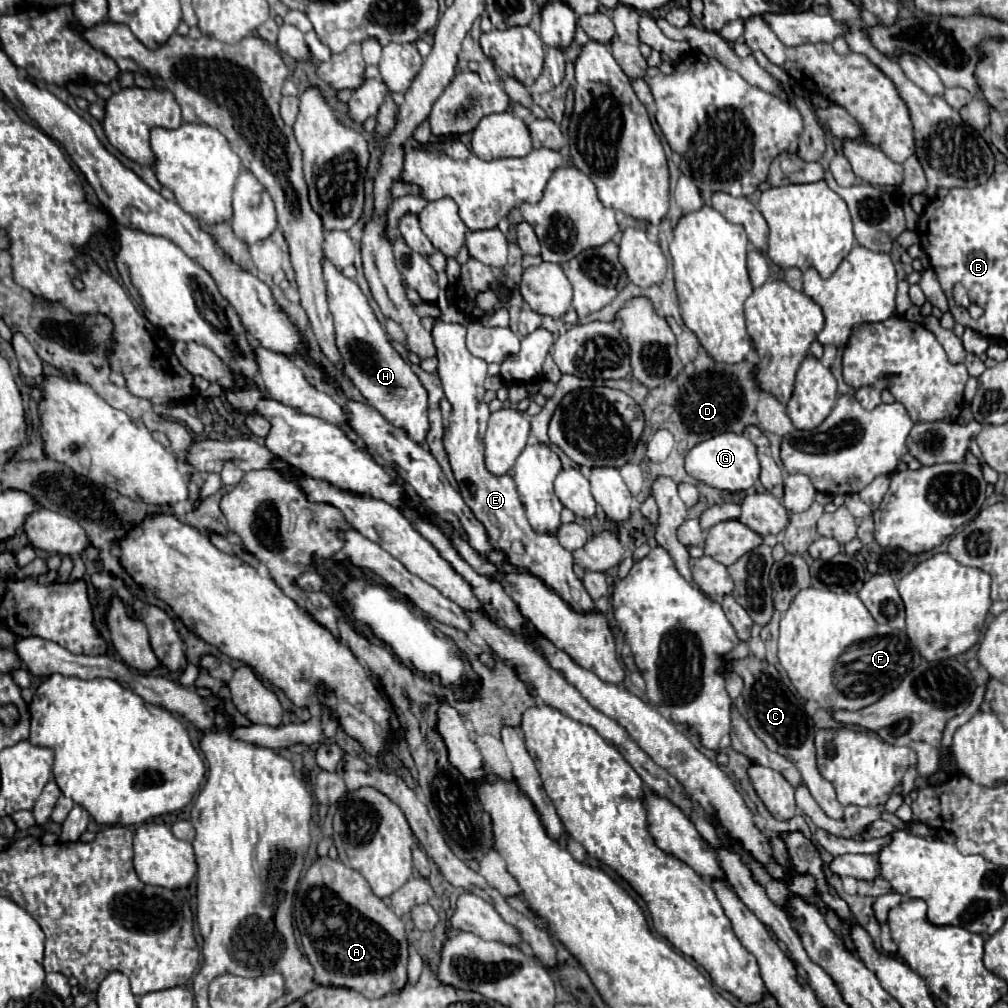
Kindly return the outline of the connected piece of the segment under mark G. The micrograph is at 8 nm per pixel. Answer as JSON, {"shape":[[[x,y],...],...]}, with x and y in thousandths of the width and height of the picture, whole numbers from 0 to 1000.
{"shape":[[[714,430],[704,434],[681,449],[681,467],[688,475],[720,487],[740,487],[744,485],[754,471],[754,459],[750,453],[750,443],[740,432],[732,430]]]}

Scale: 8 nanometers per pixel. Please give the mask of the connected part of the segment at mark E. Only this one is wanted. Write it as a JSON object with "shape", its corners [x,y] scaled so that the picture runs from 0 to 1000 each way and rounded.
{"shape":[[[429,301],[413,303],[413,311],[417,314],[429,314],[429,336],[435,348],[435,372],[438,376],[438,384],[442,396],[448,400],[448,414],[444,420],[444,428],[440,432],[440,443],[446,453],[446,461],[450,473],[456,483],[456,491],[462,501],[468,505],[472,515],[482,523],[488,541],[504,551],[504,557],[516,563],[518,566],[526,566],[536,572],[544,582],[548,582],[565,602],[571,606],[587,606],[589,596],[579,584],[577,576],[571,574],[567,566],[567,551],[556,543],[554,535],[544,529],[530,529],[524,521],[520,503],[516,499],[512,481],[508,471],[488,471],[480,463],[480,428],[486,414],[484,402],[478,398],[480,394],[480,376],[484,360],[480,356],[470,354],[462,344],[462,324],[454,320],[440,320],[437,316],[437,307]]]}

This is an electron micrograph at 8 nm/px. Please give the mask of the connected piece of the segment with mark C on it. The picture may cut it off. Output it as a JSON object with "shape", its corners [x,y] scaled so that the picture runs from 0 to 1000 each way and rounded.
{"shape":[[[742,650],[740,654],[728,656],[726,666],[732,668],[738,674],[738,693],[740,693],[740,713],[750,727],[752,733],[758,735],[758,739],[764,745],[770,745],[774,749],[780,749],[790,763],[796,769],[796,775],[802,779],[804,789],[810,793],[813,803],[825,811],[825,813],[835,813],[837,811],[837,801],[829,793],[829,785],[825,777],[821,777],[810,761],[810,743],[808,743],[808,717],[800,713],[798,707],[798,697],[796,693],[790,693],[784,684],[776,678],[772,666],[768,660],[762,656],[754,656],[748,650]]]}

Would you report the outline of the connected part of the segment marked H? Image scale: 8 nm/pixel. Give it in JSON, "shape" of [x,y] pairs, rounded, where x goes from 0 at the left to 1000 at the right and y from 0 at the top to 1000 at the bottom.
{"shape":[[[323,255],[319,257],[319,267],[323,277],[325,305],[333,324],[333,342],[339,350],[341,372],[357,386],[365,402],[379,410],[383,418],[387,418],[393,424],[399,424],[409,438],[421,439],[427,428],[427,420],[423,412],[425,392],[419,380],[413,376],[407,362],[387,342],[387,336],[383,334],[379,322],[371,314],[369,305],[357,289],[355,281],[341,275]]]}

